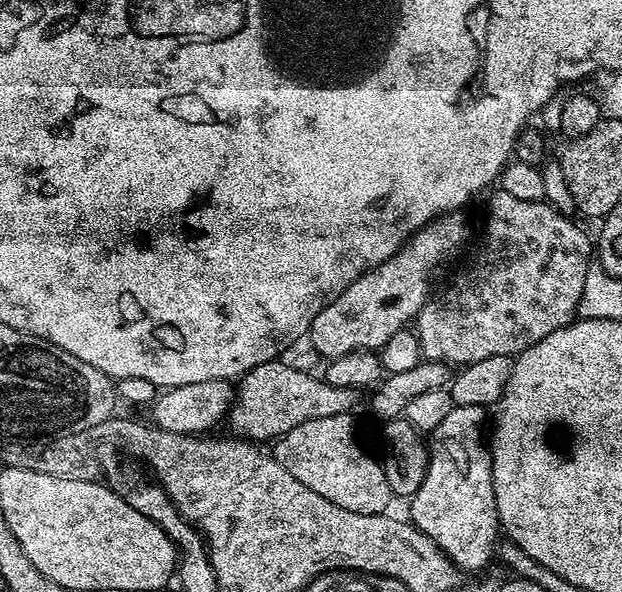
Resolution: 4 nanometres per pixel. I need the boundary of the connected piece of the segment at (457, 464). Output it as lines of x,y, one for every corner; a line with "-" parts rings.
454,405
451,411
447,411
447,416
440,421
439,427
435,427
433,432
428,434
429,466
425,482
408,502
408,516
415,528
430,537
466,574
487,568
489,560
494,560
495,546
499,541
499,522
493,490
493,458
486,442
485,445
481,442
481,428
484,425
486,428
485,409

